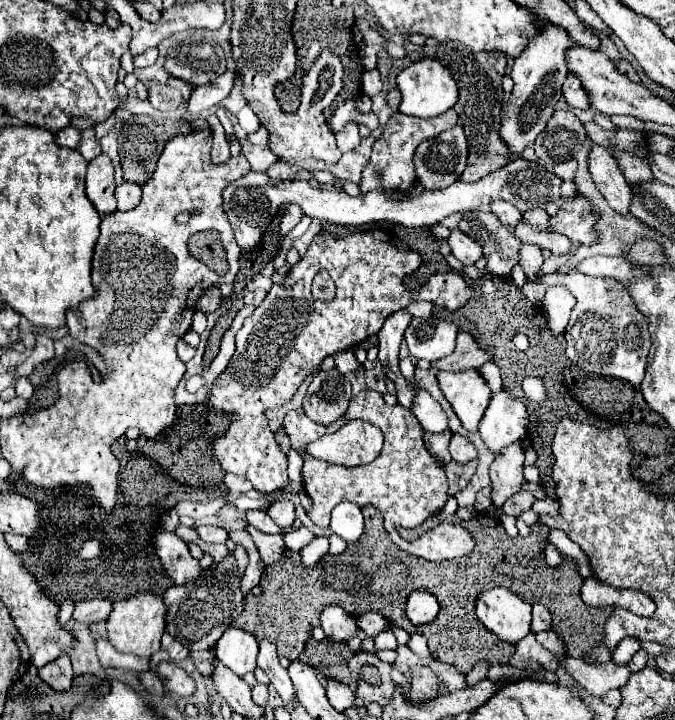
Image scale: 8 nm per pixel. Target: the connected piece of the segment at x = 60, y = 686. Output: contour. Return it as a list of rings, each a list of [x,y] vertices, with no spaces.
[[[68,655],[58,657],[56,661],[44,665],[38,675],[56,692],[64,692],[70,689],[74,677],[72,663]]]

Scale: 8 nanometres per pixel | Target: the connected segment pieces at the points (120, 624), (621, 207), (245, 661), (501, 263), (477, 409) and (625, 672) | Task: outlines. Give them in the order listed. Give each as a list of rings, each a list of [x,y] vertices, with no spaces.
[[[140,593],[114,603],[114,609],[106,621],[108,641],[120,653],[132,653],[138,657],[150,657],[160,649],[160,637],[166,627],[166,605],[162,597]]]
[[[594,145],[594,149],[590,151],[590,173],[608,205],[622,217],[632,217],[628,207],[632,205],[634,191],[624,181],[624,175],[620,173],[616,159],[598,145]]]
[[[230,627],[216,643],[216,655],[222,661],[222,665],[226,665],[228,669],[242,677],[250,671],[256,671],[258,641],[254,639],[252,633]]]
[[[470,211],[464,213],[458,229],[482,245],[484,257],[488,259],[488,269],[494,275],[510,275],[512,267],[518,263],[520,249],[520,241],[514,237],[512,227],[504,227],[490,211]]]
[[[476,369],[462,371],[462,373],[438,371],[438,383],[444,397],[452,405],[454,413],[462,421],[464,429],[470,433],[476,433],[478,421],[482,419],[492,395],[480,371]]]
[[[554,655],[554,659],[558,661],[560,669],[564,669],[570,677],[574,677],[586,691],[590,691],[596,697],[602,697],[608,689],[622,687],[630,677],[630,667],[622,667],[612,661],[604,665],[592,665],[584,659],[572,659],[568,655]]]

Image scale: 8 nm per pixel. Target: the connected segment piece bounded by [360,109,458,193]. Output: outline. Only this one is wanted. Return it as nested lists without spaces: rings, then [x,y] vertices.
[[[448,109],[440,117],[430,117],[430,119],[408,117],[404,113],[394,115],[388,121],[388,125],[384,127],[382,135],[376,139],[376,143],[372,147],[372,157],[366,165],[366,169],[362,171],[362,183],[360,183],[362,193],[368,193],[372,189],[386,189],[386,187],[400,189],[402,193],[406,193],[406,189],[412,187],[412,183],[416,183],[412,157],[414,157],[414,151],[416,151],[418,143],[422,143],[424,139],[432,139],[432,137],[440,135],[442,131],[454,127],[456,119],[458,119],[458,115],[456,115],[454,109]]]

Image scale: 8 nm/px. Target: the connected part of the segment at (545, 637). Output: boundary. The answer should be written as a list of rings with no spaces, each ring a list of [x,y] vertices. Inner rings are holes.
[[[554,631],[536,633],[536,641],[538,641],[542,647],[546,647],[546,649],[552,649],[552,651],[564,655],[564,645],[560,643],[560,639],[558,639],[558,635],[556,635]]]

